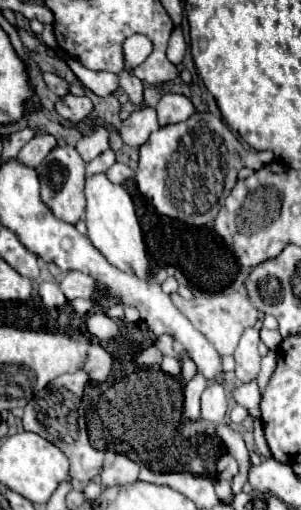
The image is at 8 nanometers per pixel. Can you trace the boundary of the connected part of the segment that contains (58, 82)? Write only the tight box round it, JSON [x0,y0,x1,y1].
[43,73,69,97]

